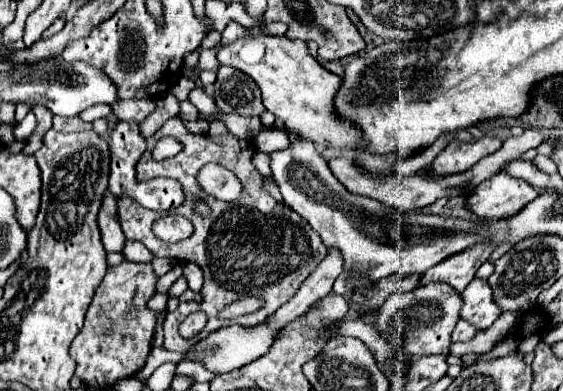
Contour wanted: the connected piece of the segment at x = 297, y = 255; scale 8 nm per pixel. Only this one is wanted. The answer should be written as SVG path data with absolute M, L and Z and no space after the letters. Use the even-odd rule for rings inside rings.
M181 118L167 120L151 138L147 138L147 150L141 156L141 160L137 162L137 178L153 180L157 176L165 176L165 178L173 178L173 180L181 182L185 200L179 208L173 210L173 214L179 214L179 216L185 216L187 220L191 220L193 234L189 238L195 238L195 244L169 244L153 234L153 230L151 230L153 222L167 216L167 212L145 210L131 198L119 198L119 202L117 202L119 204L119 222L121 222L121 228L123 228L127 240L139 240L155 256L161 256L161 258L195 262L201 266L201 270L205 274L205 284L199 292L201 298L195 302L181 302L175 312L169 312L165 316L163 348L167 348L167 350L173 350L179 354L187 352L189 340L185 340L179 334L179 324L191 312L203 310L209 316L205 328L197 336L207 336L209 332L233 322L233 320L221 320L219 312L225 306L229 306L231 302L235 302L237 298L257 296L257 298L265 300L261 310L237 318L239 324L255 326L255 324L263 322L269 314L273 314L281 304L285 304L295 294L299 284L317 268L317 264L325 256L325 244L321 242L321 236L295 210L289 210L289 206L285 206L283 202L277 202L273 196L263 192L263 188L261 188L263 176L251 164L253 154L255 154L255 144L251 140L239 140L233 134L223 134L217 138L209 136L209 134L197 136L187 130L187 126L181 122ZM165 136L175 138L183 146L183 150L173 158L165 158L165 160L157 162L157 160L153 160L151 150ZM209 162L217 162L217 164L229 168L243 182L245 194L237 202L223 202L219 198L213 198L199 186L197 174ZM195 196L201 196L209 202L209 206L213 210L211 216L201 218L195 214L195 210L191 208L191 202Z

